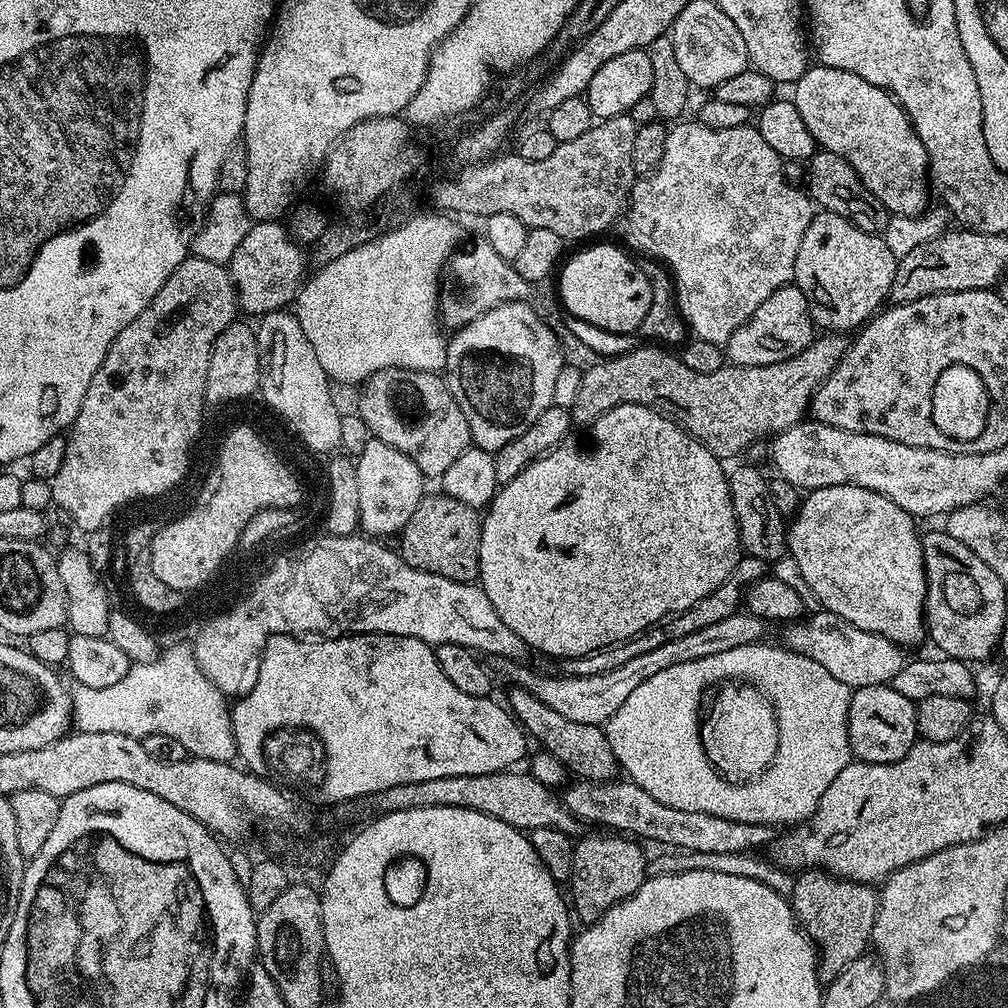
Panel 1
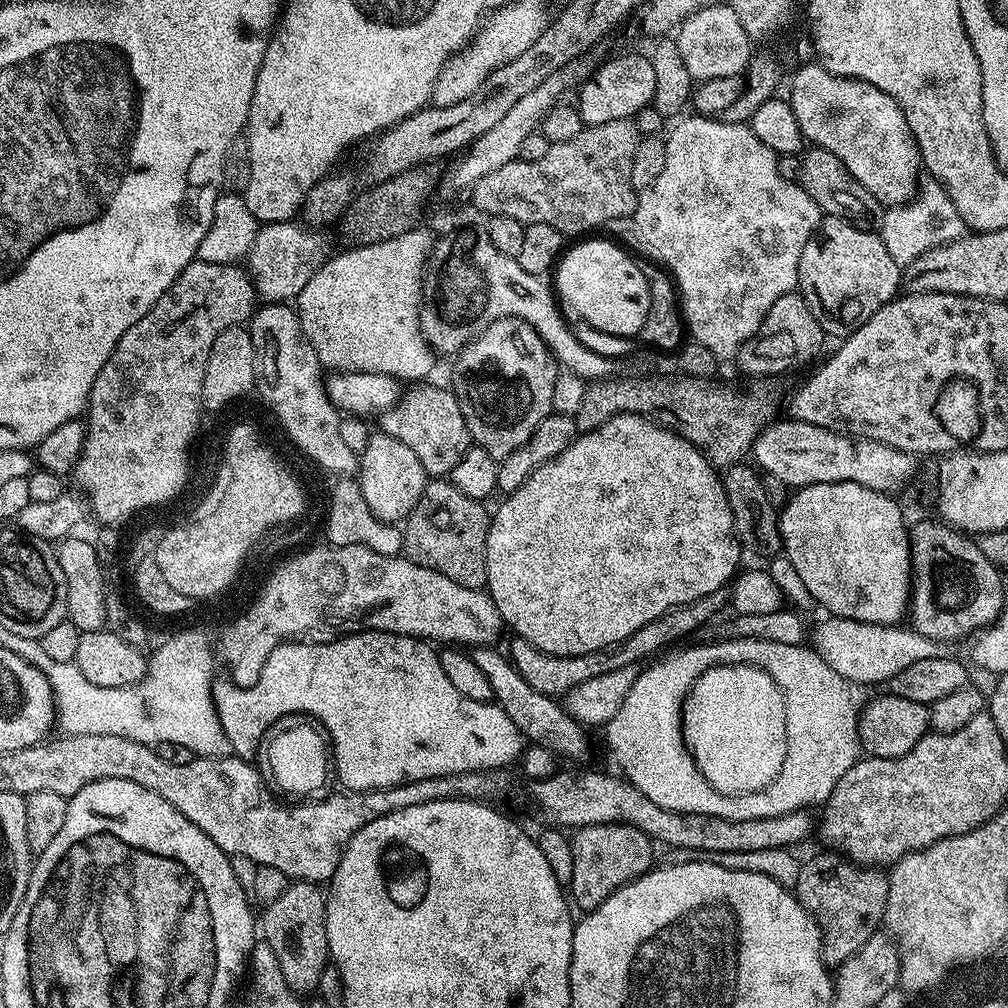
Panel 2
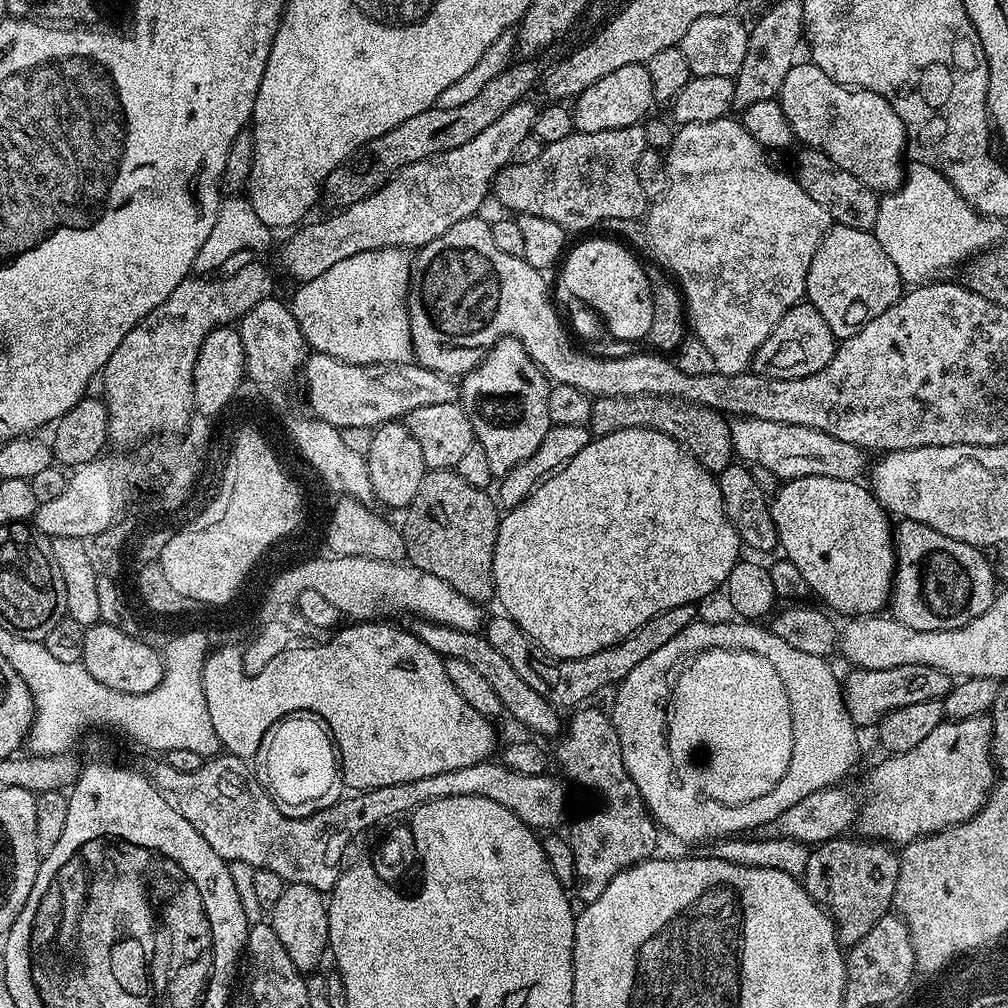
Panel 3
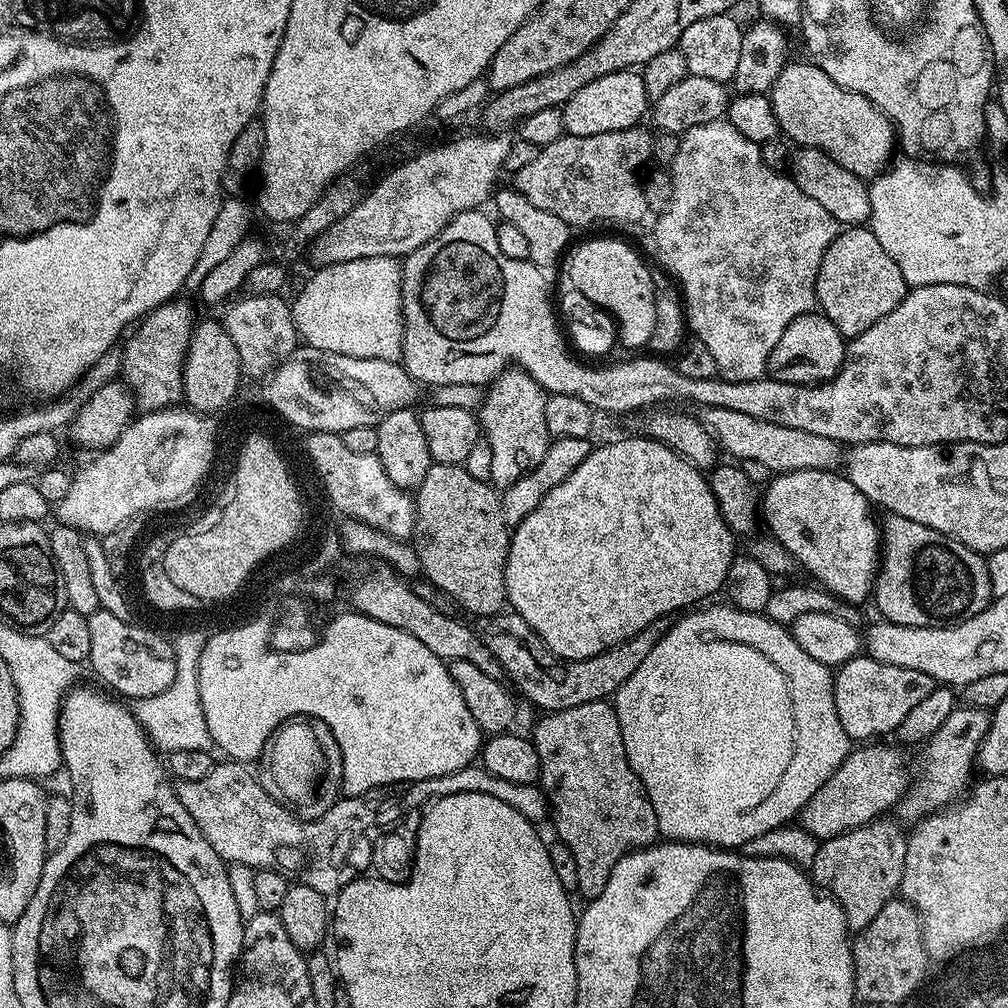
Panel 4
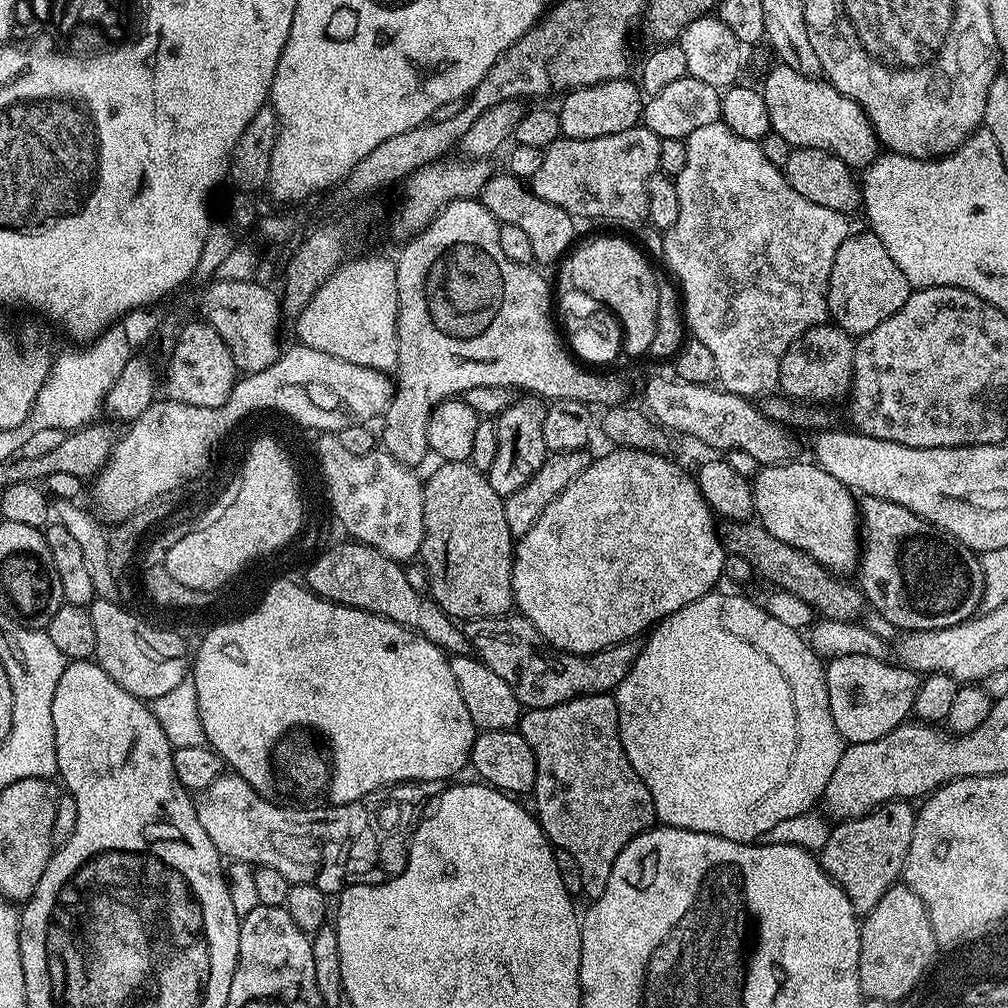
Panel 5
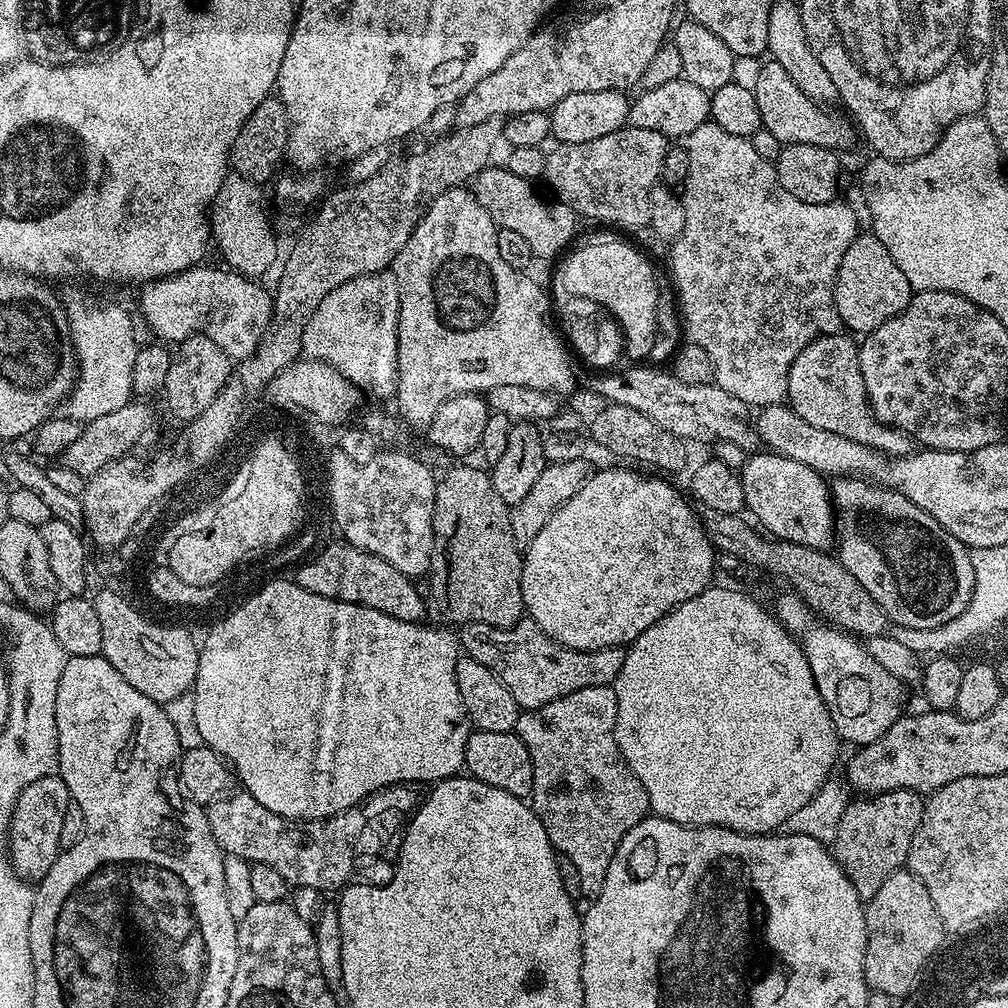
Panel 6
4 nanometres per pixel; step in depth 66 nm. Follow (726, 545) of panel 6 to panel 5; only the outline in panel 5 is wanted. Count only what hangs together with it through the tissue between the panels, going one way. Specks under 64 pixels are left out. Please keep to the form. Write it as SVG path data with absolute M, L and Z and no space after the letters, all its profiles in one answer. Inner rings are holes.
M727 520L721 521L717 527L717 532L720 540L723 543L725 553L740 556L744 558L752 566L753 571L770 583L774 584L773 587L785 590L788 593L802 598L804 602L808 603L823 619L834 621L857 621L865 611L866 601L863 592L852 581L846 581L845 577L837 573L829 571L828 568L822 566L816 559L810 558L805 551L798 550L797 547L790 546L789 543L779 541L774 534L770 534L760 523L757 521L741 521L741 520Z

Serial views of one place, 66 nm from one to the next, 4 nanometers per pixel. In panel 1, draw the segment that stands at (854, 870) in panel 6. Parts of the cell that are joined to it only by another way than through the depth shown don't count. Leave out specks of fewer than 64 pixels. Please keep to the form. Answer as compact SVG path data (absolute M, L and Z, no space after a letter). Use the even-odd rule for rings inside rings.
M809 868L796 876L790 897L796 923L818 949L818 971L821 981L838 978L850 962L865 955L872 944L872 931L880 906L877 889L818 868Z

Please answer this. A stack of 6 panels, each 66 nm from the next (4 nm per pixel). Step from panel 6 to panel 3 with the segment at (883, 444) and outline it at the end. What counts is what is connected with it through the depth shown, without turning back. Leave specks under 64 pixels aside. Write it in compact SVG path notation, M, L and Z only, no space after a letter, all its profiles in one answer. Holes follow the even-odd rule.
M801 302L795 304L774 326L770 338L762 342L762 346L754 354L750 365L751 371L771 380L789 380L790 378L806 378L810 374L818 374L834 358L838 341L835 334L826 326L826 318L818 314L813 304Z

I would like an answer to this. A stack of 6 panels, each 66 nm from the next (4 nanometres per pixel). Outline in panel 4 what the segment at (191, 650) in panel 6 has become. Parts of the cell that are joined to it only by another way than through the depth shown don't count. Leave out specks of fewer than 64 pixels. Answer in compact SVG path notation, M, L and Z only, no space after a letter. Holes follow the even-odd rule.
M100 610L87 618L90 622L90 654L87 663L92 664L97 678L101 680L99 683L105 689L113 688L108 690L117 697L129 696L129 701L135 702L162 694L162 690L174 682L176 649L169 641L167 644L158 633L140 624L132 624L131 619L118 618L118 614L110 614L110 610Z

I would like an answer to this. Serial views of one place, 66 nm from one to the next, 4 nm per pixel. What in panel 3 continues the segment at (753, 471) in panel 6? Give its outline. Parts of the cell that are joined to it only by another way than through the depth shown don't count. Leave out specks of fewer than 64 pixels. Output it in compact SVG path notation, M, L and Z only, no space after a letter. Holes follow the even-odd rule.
M811 476L810 478L794 478L781 483L780 489L776 491L776 495L771 497L772 517L774 518L774 526L776 533L780 539L779 547L784 548L783 555L790 562L794 562L794 566L798 566L798 570L802 574L802 578L806 578L809 593L820 600L825 600L829 604L827 607L833 613L841 612L844 618L855 618L857 616L874 616L885 611L886 605L889 603L892 594L892 581L896 574L896 550L894 547L894 528L890 521L889 513L884 511L884 507L876 501L875 496L867 487L863 488L863 483L855 480L843 480L842 478L818 478Z

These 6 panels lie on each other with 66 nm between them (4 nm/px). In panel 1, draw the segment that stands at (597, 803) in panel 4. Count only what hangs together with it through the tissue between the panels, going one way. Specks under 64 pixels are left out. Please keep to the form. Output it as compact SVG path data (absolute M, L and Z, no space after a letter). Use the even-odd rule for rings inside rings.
M600 834L604 836L588 836L577 839L574 844L574 866L570 884L572 884L572 896L570 892L570 908L577 921L584 920L585 925L596 923L615 904L621 904L626 898L630 898L637 892L648 876L649 857L639 848L641 845L635 839L624 834Z

